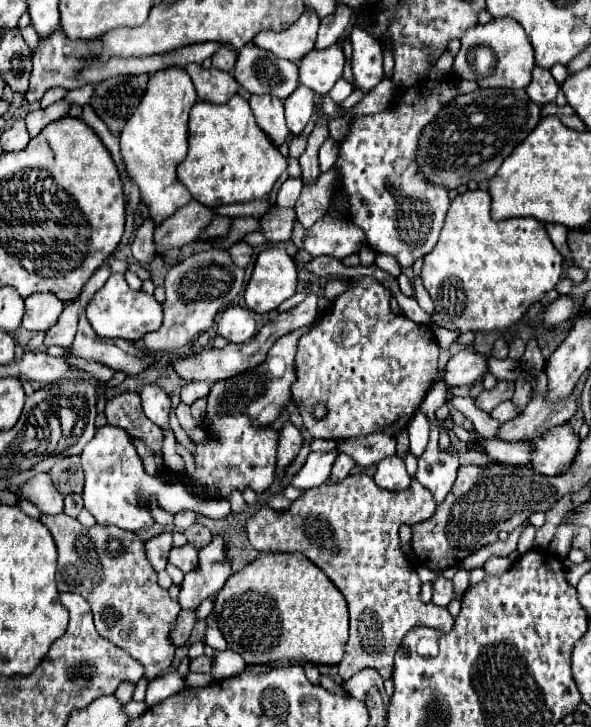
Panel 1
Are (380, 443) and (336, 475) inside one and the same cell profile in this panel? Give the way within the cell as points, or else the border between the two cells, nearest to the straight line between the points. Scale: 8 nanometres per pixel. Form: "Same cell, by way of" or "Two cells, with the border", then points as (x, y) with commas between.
Two cells, with the border (339, 453), (345, 453), (346, 455), (350, 455), (358, 463), (358, 465)

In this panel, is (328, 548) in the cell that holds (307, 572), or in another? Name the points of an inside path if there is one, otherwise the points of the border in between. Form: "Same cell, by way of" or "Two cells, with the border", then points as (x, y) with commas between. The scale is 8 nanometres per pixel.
Two cells, with the border (261, 553), (297, 552), (308, 557), (316, 566), (319, 566), (319, 569), (335, 583), (339, 591), (345, 596), (350, 615), (348, 641)

